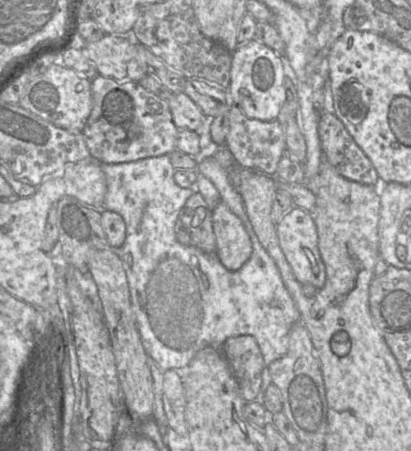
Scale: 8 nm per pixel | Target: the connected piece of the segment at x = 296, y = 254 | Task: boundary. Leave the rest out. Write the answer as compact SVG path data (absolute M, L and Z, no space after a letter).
M294 207L276 224L276 230L279 245L296 280L301 284L311 284L317 289L322 288L326 282L326 273L318 250L318 234L312 214Z

